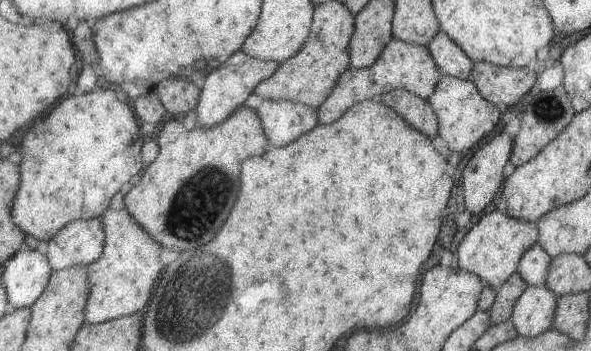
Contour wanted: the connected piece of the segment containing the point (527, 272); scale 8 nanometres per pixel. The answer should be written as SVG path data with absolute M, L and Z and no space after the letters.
M536 243L518 262L516 273L527 286L544 286L551 257Z

